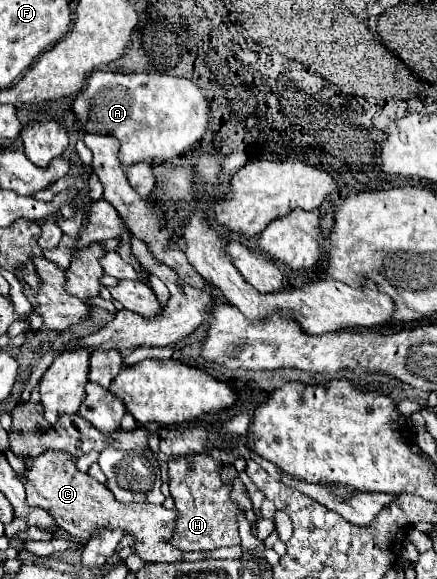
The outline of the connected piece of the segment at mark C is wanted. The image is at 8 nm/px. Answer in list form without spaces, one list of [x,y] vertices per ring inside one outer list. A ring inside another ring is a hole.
[[[45,450],[45,454],[33,456],[25,460],[27,472],[25,476],[25,490],[29,506],[41,506],[47,510],[57,524],[75,538],[83,538],[87,542],[97,526],[109,528],[123,528],[127,534],[135,536],[135,554],[143,560],[151,562],[177,562],[181,558],[181,550],[167,544],[167,538],[173,530],[175,510],[167,510],[157,504],[123,504],[115,500],[113,492],[93,480],[89,474],[81,472],[75,464],[75,458],[69,458],[63,450]]]

